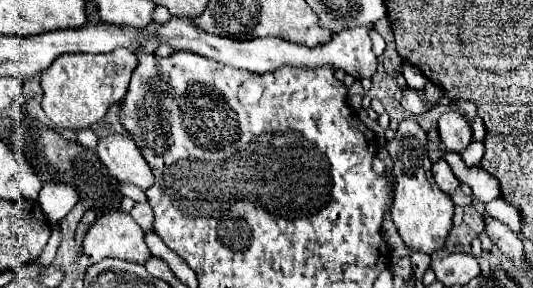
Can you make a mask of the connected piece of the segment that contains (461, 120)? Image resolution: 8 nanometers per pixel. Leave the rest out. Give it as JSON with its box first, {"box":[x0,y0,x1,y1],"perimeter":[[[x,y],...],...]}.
{"box":[439,112,471,152],"perimeter":[[[447,112],[439,118],[439,138],[449,152],[461,152],[471,142],[471,126],[459,112]]]}

